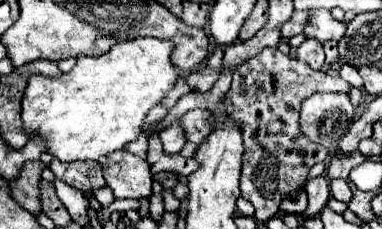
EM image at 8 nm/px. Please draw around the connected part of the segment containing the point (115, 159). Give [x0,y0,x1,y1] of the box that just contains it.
[103,150,153,198]

